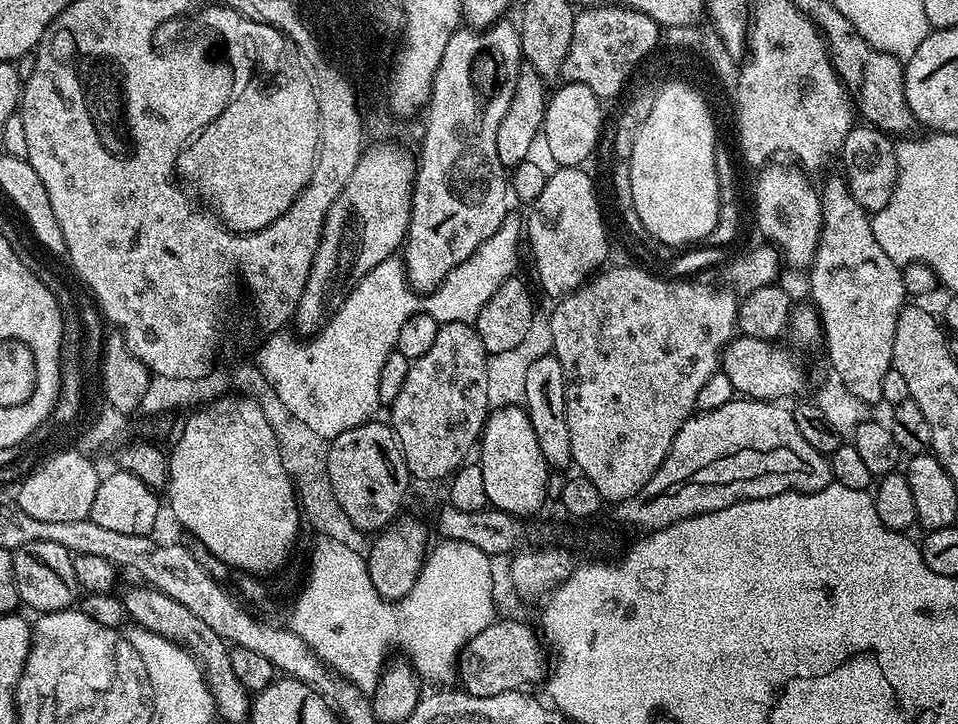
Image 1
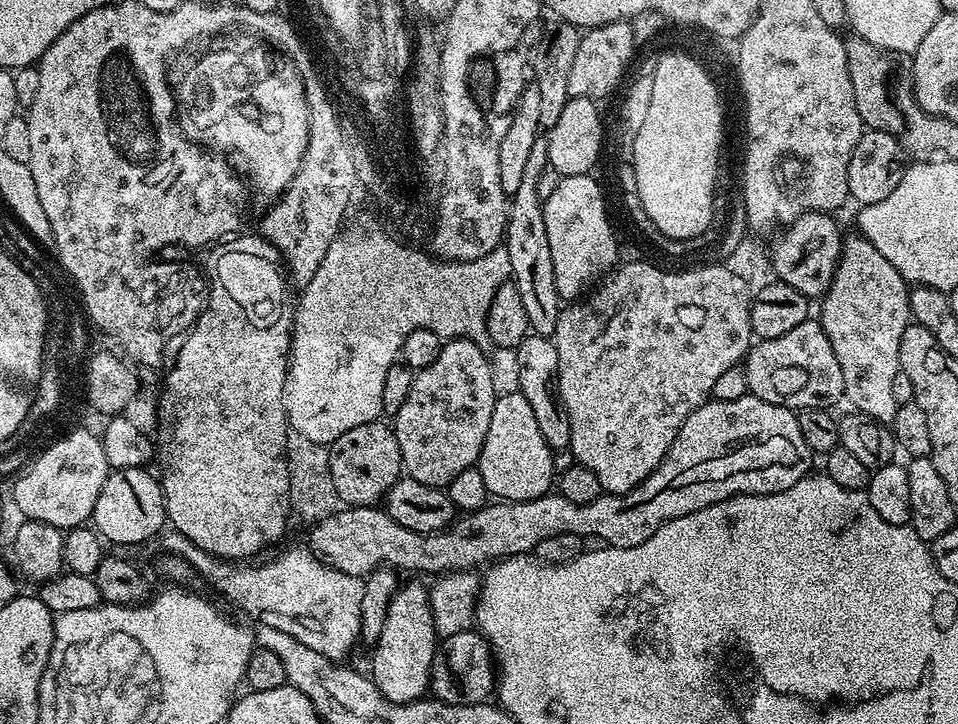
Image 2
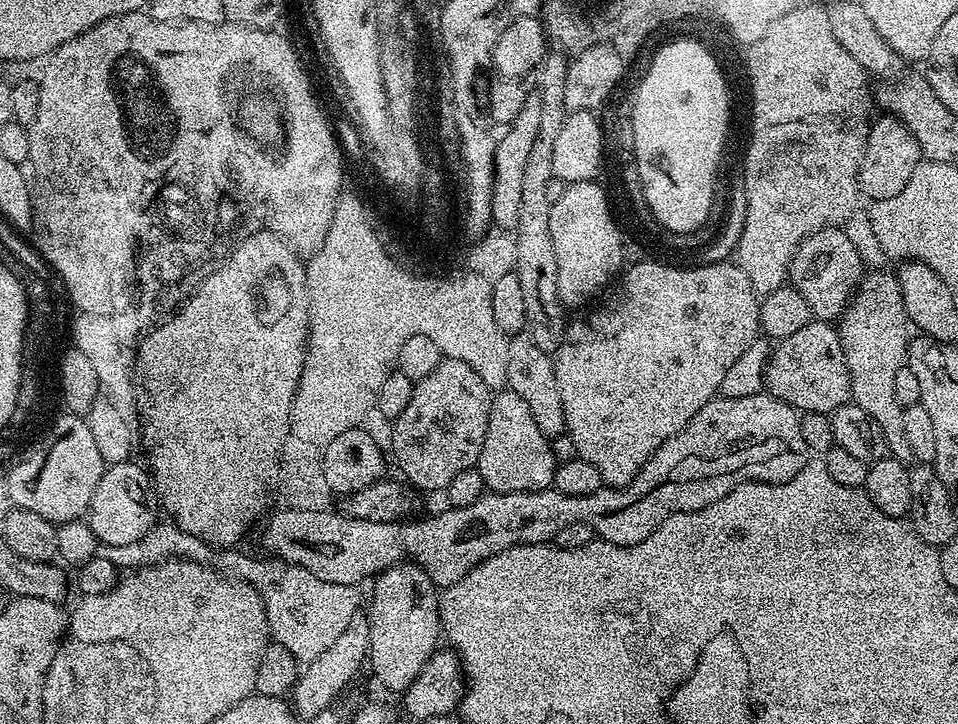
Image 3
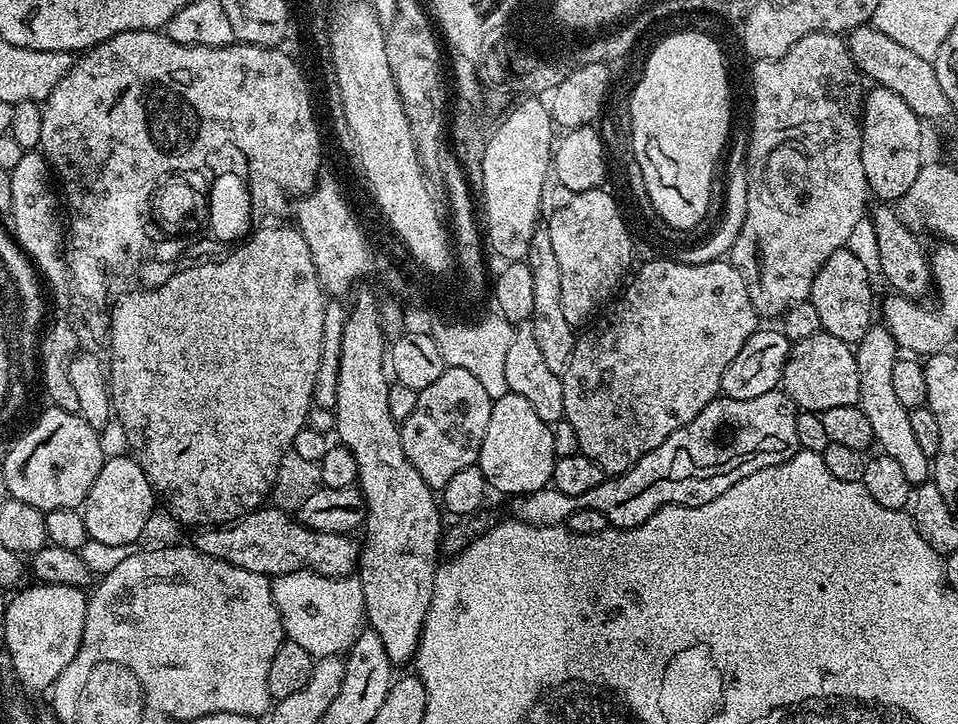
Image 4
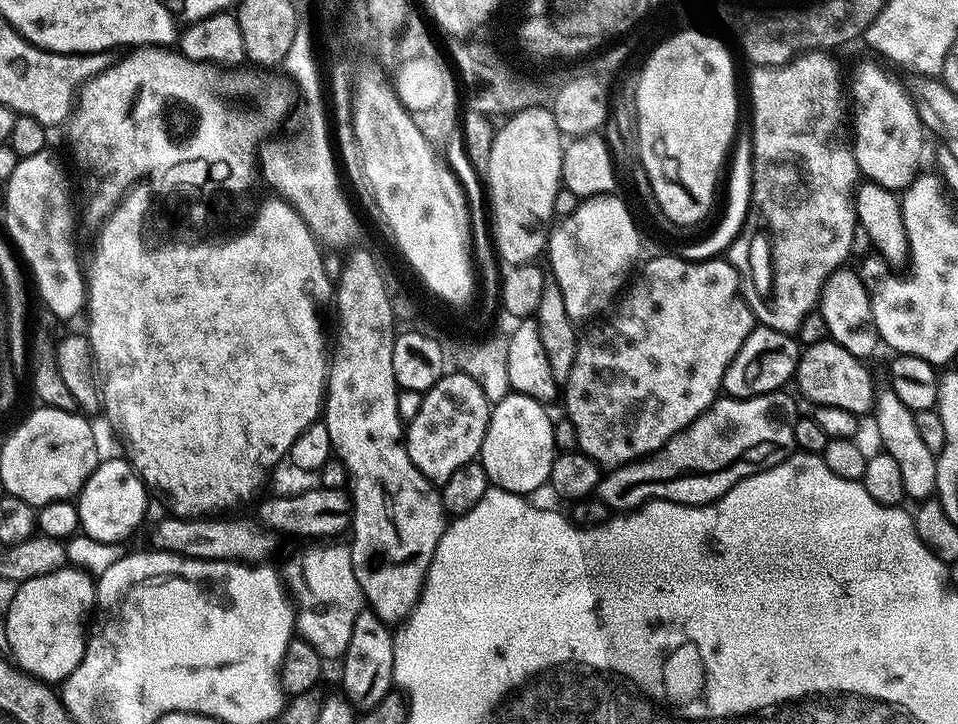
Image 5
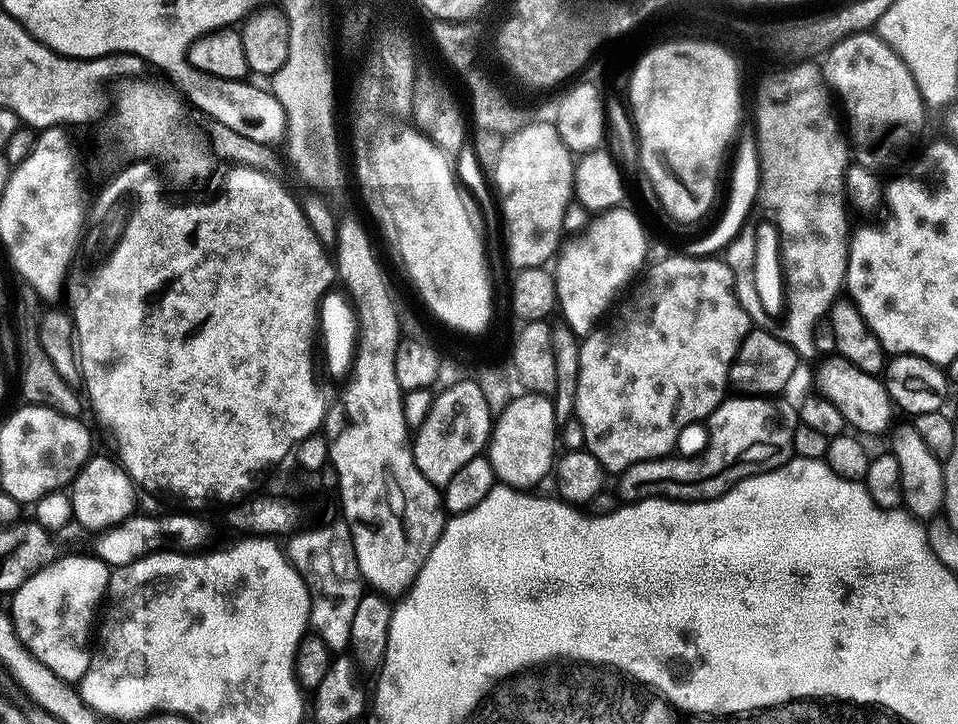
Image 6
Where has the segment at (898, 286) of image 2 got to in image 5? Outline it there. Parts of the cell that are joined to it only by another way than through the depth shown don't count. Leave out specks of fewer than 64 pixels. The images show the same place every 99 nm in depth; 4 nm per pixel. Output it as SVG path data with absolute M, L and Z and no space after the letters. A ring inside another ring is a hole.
M880 390L876 394L874 405L874 417L876 416L876 432L880 435L879 447L902 470L902 490L909 501L919 502L931 500L936 496L936 479L938 478L938 466L936 465L937 455L932 453L925 445L924 439L918 434L918 427L915 421L915 412L911 412L890 390Z

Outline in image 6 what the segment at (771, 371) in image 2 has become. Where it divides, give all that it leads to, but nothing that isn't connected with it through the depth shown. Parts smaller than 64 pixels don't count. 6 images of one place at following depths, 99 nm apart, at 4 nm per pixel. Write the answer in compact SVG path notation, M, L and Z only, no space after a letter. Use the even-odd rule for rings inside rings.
M833 354L819 362L821 364L816 372L815 391L830 402L834 402L838 414L842 414L844 423L849 429L868 437L880 436L884 431L887 433L893 427L894 405L879 375L864 373L839 354Z

